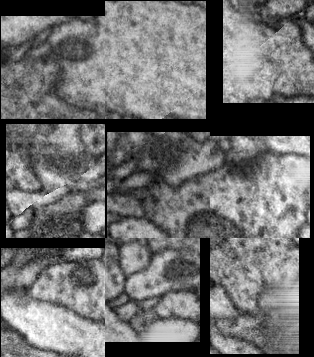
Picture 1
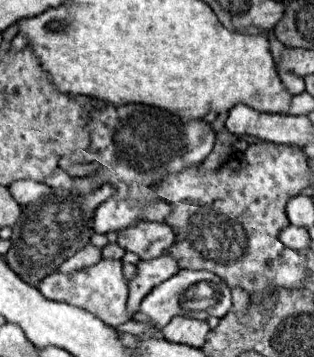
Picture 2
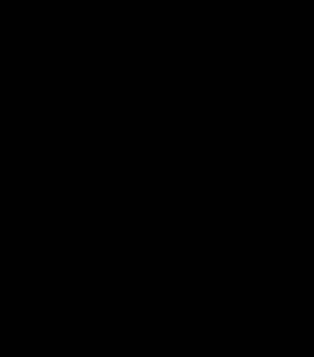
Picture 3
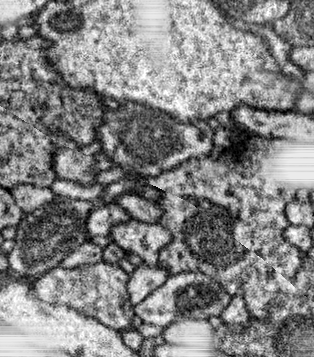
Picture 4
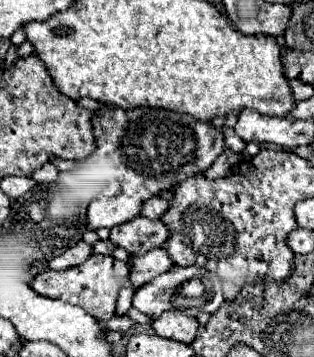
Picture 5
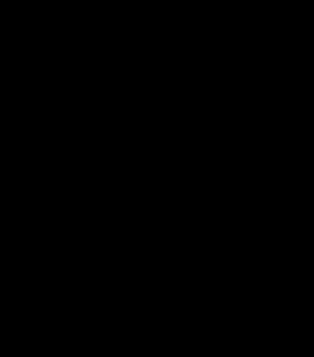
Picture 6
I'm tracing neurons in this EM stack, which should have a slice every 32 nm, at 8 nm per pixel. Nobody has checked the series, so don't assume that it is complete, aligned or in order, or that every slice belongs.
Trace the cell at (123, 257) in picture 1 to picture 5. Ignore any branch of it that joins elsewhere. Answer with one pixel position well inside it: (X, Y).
(145, 267)

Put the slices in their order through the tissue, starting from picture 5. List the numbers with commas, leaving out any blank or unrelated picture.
5, 2, 4, 1

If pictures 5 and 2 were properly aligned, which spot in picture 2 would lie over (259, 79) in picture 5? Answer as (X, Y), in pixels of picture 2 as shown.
(250, 75)

